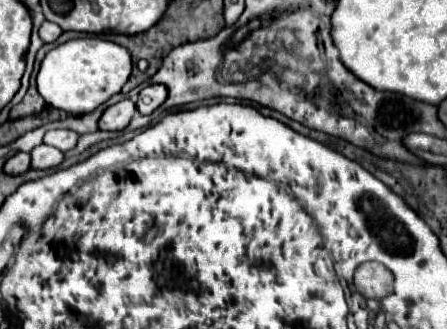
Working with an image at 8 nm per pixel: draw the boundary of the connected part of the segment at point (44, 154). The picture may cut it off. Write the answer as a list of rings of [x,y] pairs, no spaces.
[[[39,145],[31,151],[31,157],[33,157],[33,163],[31,167],[33,169],[51,169],[51,167],[57,167],[63,163],[63,151],[51,147],[51,145]]]

